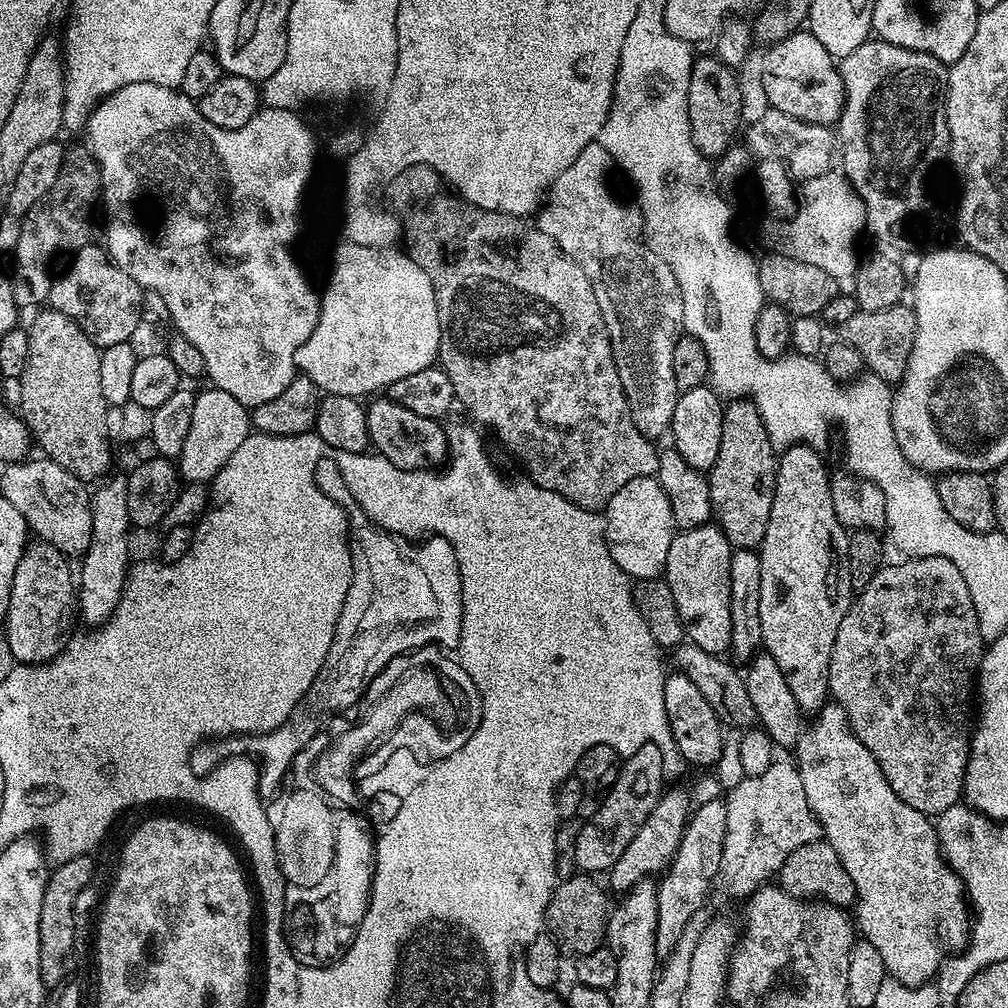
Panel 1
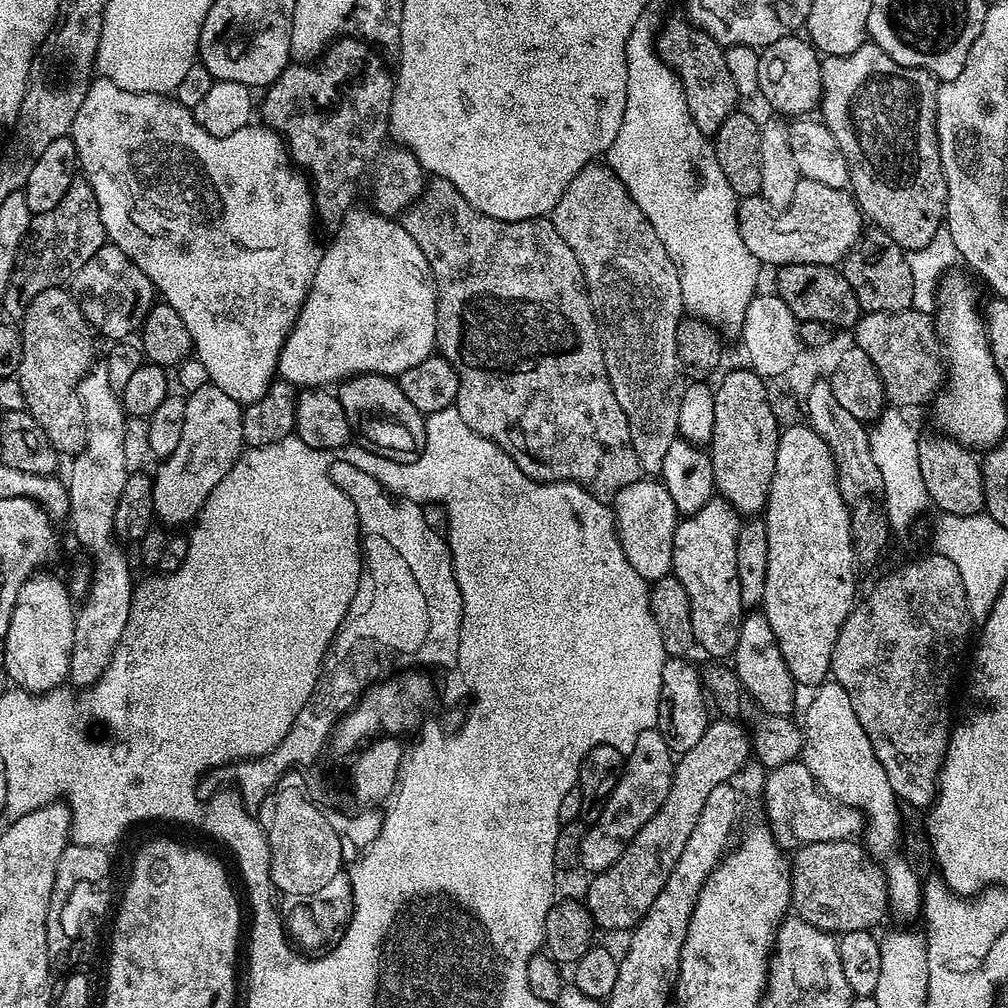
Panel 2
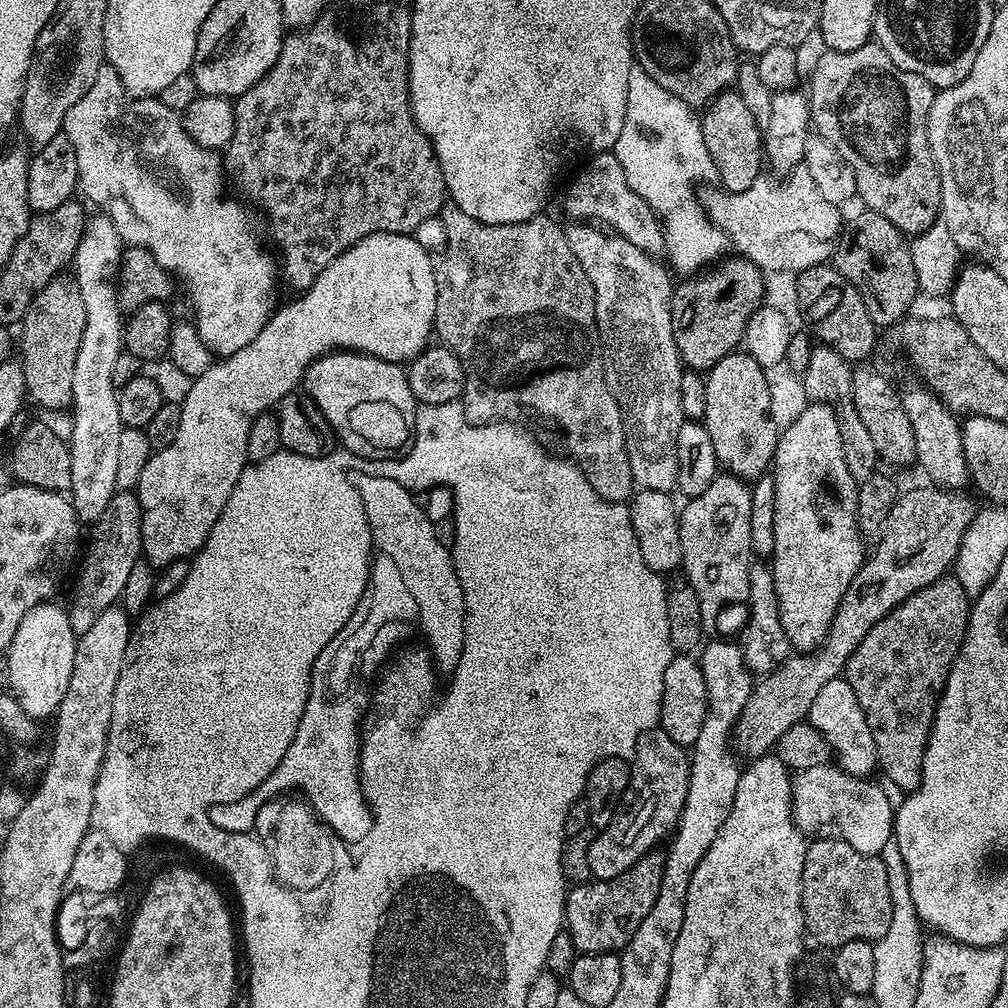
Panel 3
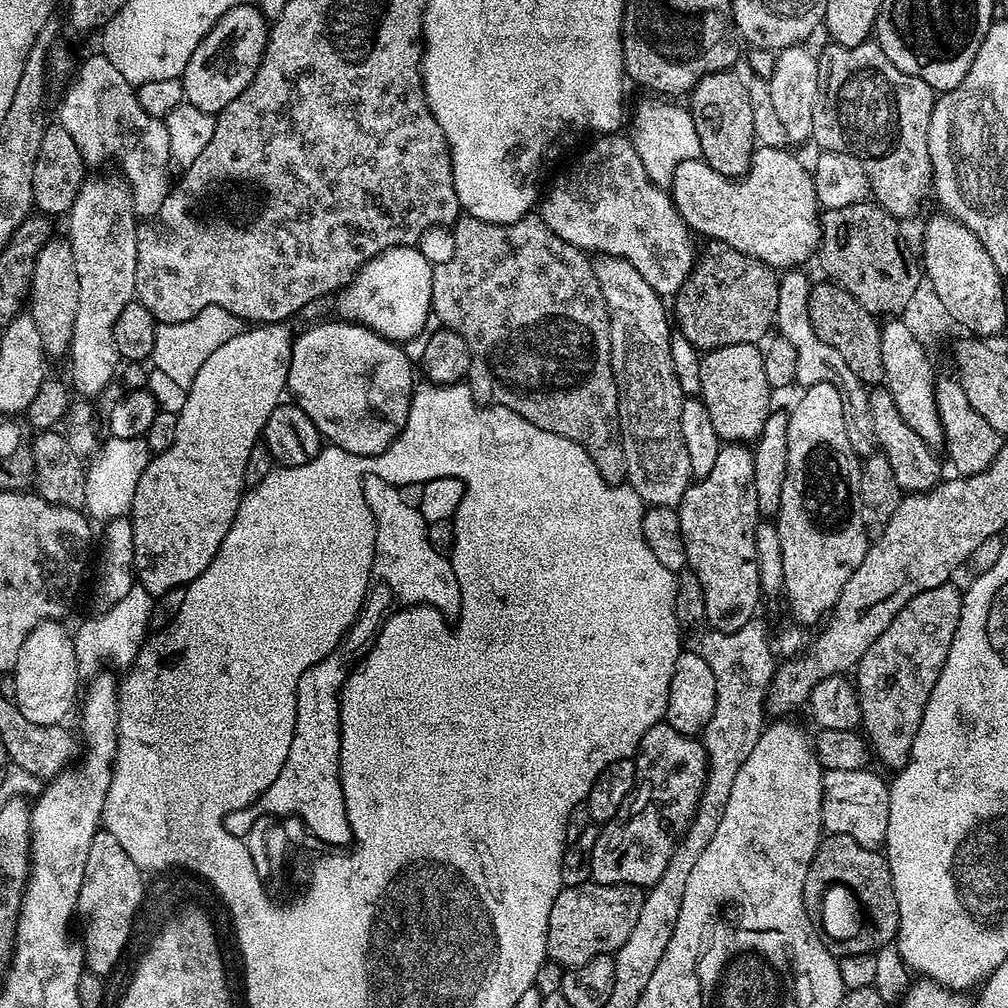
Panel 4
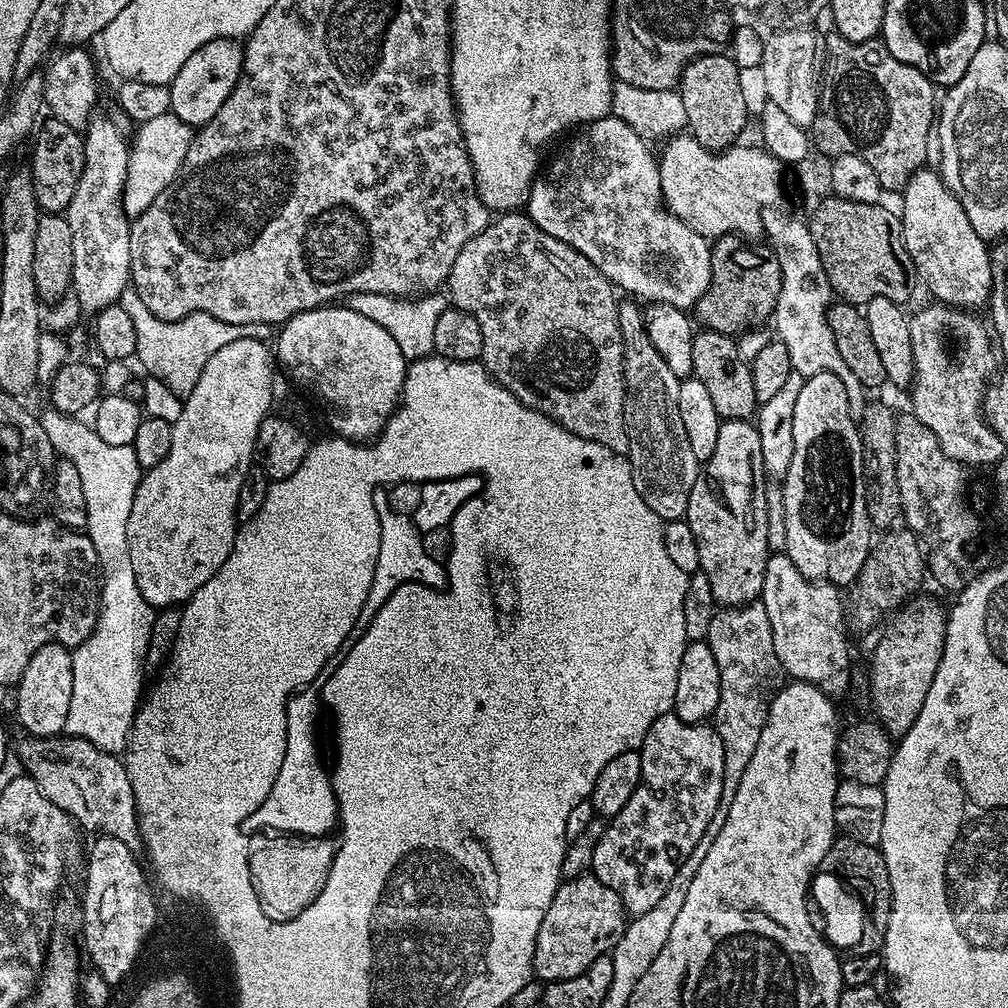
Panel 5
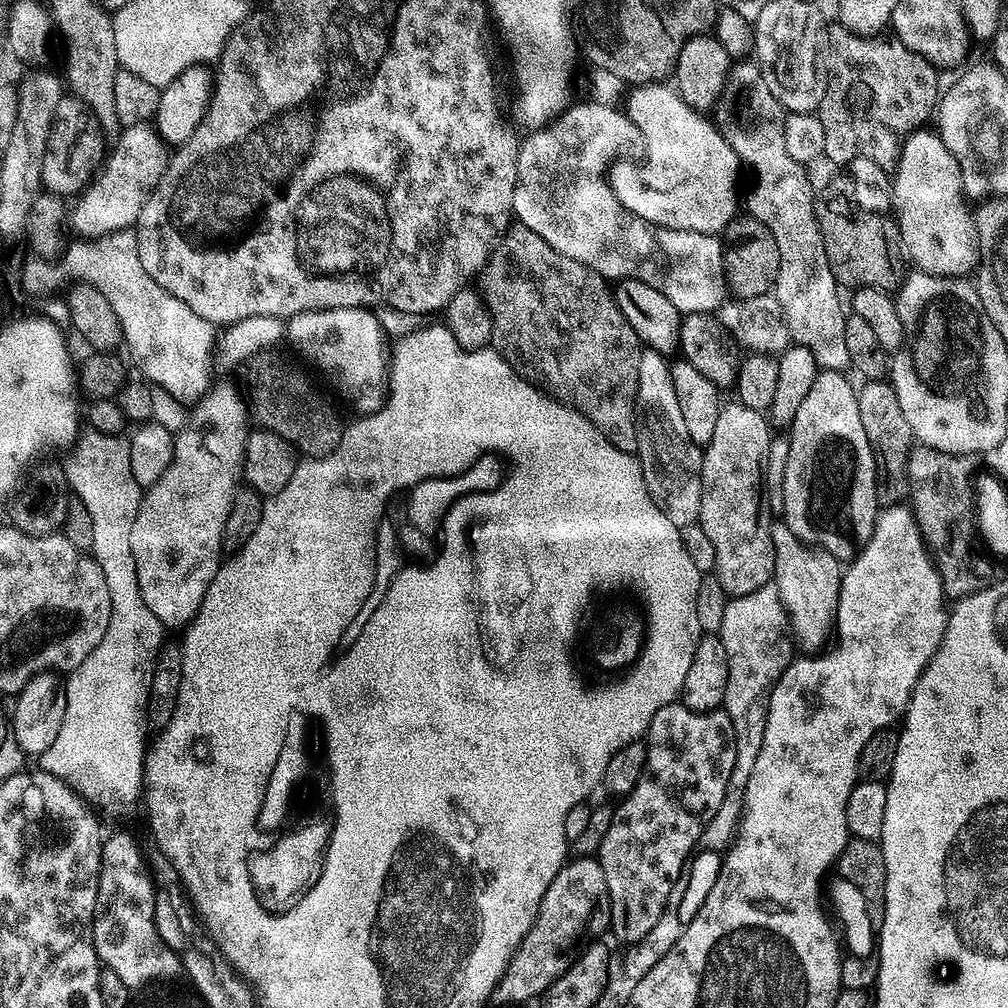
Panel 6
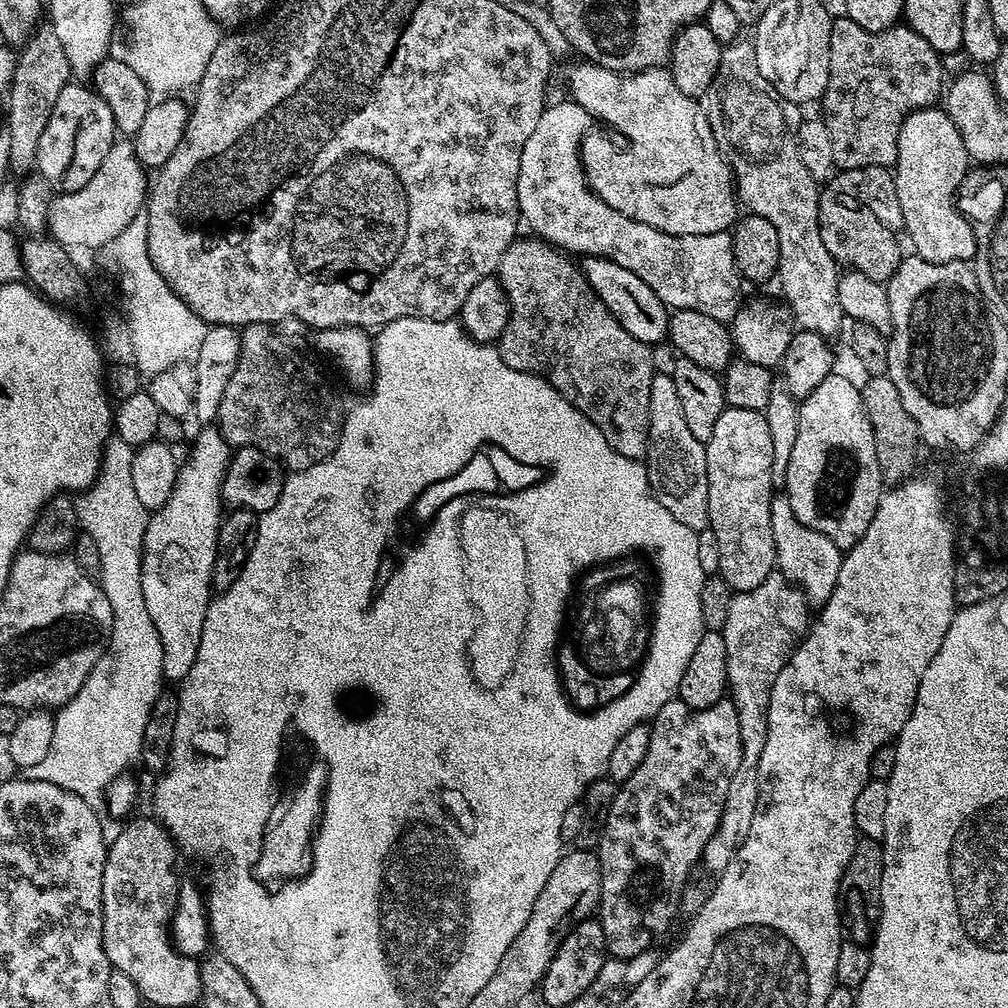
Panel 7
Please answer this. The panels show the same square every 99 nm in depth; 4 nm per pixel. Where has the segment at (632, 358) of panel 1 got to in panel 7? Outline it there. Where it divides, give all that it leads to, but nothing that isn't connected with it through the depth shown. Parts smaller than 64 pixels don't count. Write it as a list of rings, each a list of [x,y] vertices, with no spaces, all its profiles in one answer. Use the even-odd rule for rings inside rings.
[[[653,375],[650,382],[650,406],[648,407],[648,455],[646,457],[648,484],[652,492],[682,522],[695,532],[709,527],[708,483],[706,482],[706,454],[704,444],[686,427],[686,414],[682,410],[682,398],[678,398],[678,386],[671,375]]]

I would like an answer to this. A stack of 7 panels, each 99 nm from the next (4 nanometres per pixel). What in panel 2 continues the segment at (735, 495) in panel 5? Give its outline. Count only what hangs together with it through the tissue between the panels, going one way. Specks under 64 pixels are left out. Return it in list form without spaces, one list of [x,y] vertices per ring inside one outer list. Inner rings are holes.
[[[713,498],[698,514],[685,516],[677,523],[674,530],[672,547],[671,575],[682,582],[686,598],[690,598],[690,622],[694,622],[694,638],[697,645],[712,655],[712,658],[728,658],[738,646],[738,630],[746,609],[738,586],[738,550],[736,539],[742,523],[741,513],[719,498]]]

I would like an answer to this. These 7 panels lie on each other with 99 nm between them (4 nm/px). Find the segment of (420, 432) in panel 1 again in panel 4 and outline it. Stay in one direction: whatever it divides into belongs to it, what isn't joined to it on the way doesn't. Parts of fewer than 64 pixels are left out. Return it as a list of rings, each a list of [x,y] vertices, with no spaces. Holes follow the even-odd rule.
[[[324,320],[310,327],[307,327],[301,335],[300,333],[293,339],[290,366],[287,370],[287,391],[293,398],[293,401],[299,405],[300,409],[306,413],[315,424],[315,428],[321,434],[321,437],[328,441],[333,447],[346,450],[349,456],[365,457],[376,456],[388,449],[393,441],[396,440],[397,434],[403,430],[406,418],[409,414],[409,406],[412,404],[412,394],[415,391],[414,385],[414,366],[411,360],[406,356],[404,349],[395,341],[387,340],[384,336],[378,335],[376,332],[369,330],[364,325],[351,321]]]

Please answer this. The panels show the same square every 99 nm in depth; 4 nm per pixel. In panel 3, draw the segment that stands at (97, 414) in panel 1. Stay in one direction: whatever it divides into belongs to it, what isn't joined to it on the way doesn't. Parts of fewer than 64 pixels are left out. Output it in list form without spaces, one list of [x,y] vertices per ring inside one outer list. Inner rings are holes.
[[[59,274],[38,291],[21,320],[18,348],[26,378],[26,394],[48,410],[67,409],[73,398],[74,363],[85,329],[86,308],[75,279]]]

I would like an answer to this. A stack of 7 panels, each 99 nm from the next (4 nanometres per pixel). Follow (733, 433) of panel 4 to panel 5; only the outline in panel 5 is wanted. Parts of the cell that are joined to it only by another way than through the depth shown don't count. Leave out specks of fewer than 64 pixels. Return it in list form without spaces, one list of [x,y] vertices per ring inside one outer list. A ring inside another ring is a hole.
[[[700,330],[694,338],[694,366],[695,379],[706,386],[710,399],[714,402],[714,410],[718,410],[721,421],[746,420],[755,413],[758,403],[755,398],[754,380],[751,378],[749,361],[740,353],[733,337],[726,332],[710,332]]]

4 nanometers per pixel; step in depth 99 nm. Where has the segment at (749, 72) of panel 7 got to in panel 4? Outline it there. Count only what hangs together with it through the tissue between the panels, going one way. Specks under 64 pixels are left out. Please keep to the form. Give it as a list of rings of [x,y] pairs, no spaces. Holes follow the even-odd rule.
[[[788,270],[780,276],[778,286],[778,310],[776,311],[775,331],[785,336],[794,346],[797,355],[797,376],[795,383],[801,389],[814,386],[818,382],[830,382],[842,394],[842,406],[846,418],[846,438],[850,438],[850,446],[856,455],[867,458],[877,451],[874,427],[868,409],[869,389],[856,377],[854,370],[846,366],[846,361],[834,350],[834,346],[826,346],[818,334],[814,334],[814,326],[810,322],[810,294],[813,281],[808,280],[804,270]]]

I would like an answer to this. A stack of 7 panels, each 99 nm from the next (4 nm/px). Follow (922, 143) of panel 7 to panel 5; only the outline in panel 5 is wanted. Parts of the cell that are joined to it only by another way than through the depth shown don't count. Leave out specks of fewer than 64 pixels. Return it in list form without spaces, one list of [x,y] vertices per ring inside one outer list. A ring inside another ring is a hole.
[[[925,166],[917,170],[902,190],[904,212],[899,216],[900,224],[904,228],[904,245],[912,259],[915,275],[919,283],[939,303],[965,310],[980,310],[976,309],[980,307],[983,309],[987,305],[992,289],[990,274],[992,258],[989,245],[978,234],[974,234],[974,226],[970,226],[970,218],[966,218],[966,210],[962,210],[962,202],[958,202],[958,198],[954,198],[954,194],[944,185],[939,171],[932,169],[931,172],[930,168]]]

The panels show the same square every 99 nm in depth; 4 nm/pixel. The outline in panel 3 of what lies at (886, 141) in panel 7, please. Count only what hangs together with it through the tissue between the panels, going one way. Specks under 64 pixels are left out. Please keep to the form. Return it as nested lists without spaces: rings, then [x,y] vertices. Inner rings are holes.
[[[875,42],[863,44],[858,46],[858,50],[850,50],[849,52],[824,50],[821,53],[821,56],[816,60],[816,65],[812,68],[812,85],[806,88],[808,105],[812,107],[810,124],[815,135],[820,136],[826,142],[830,142],[831,146],[836,147],[838,154],[853,168],[854,178],[857,179],[856,196],[859,202],[861,200],[864,203],[861,205],[867,211],[882,214],[882,218],[894,222],[894,226],[899,232],[903,232],[912,238],[917,237],[921,232],[933,226],[935,220],[942,214],[940,210],[940,175],[936,169],[936,163],[932,157],[932,147],[928,141],[928,115],[930,114],[930,106],[936,97],[937,89],[933,88],[930,82],[926,82],[926,78],[922,78],[918,74],[910,74],[910,70],[902,70],[898,66],[894,66],[890,54],[886,54],[886,50],[882,50],[879,44]]]

